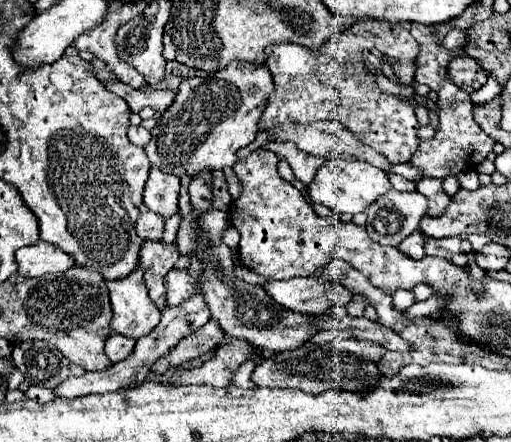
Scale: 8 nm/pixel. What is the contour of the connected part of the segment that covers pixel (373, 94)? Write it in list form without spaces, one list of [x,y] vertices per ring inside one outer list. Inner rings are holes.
[[[360,21],[360,23],[354,23],[352,27],[348,27],[346,31],[342,31],[342,33],[338,33],[338,35],[334,35],[334,37],[330,37],[328,39],[328,43],[324,45],[324,47],[320,47],[320,51],[308,51],[308,47],[296,47],[296,43],[276,43],[276,47],[268,47],[268,51],[266,51],[266,67],[272,71],[272,77],[274,77],[274,85],[276,85],[276,91],[272,93],[272,97],[270,97],[270,101],[268,101],[268,105],[266,105],[266,109],[264,109],[264,115],[262,115],[262,119],[260,119],[260,129],[272,129],[272,127],[276,127],[278,123],[282,123],[282,121],[294,121],[294,123],[312,123],[312,121],[320,121],[320,119],[330,119],[330,121],[338,121],[338,123],[342,123],[342,125],[346,125],[348,129],[352,129],[354,131],[354,135],[364,143],[364,145],[370,145],[370,147],[374,147],[378,153],[382,153],[390,163],[408,163],[410,159],[412,159],[412,155],[418,151],[418,145],[420,145],[420,139],[418,139],[418,129],[420,129],[420,125],[418,125],[418,119],[416,119],[416,113],[414,113],[414,107],[406,101],[406,99],[402,99],[402,97],[394,97],[394,95],[384,95],[380,89],[378,89],[378,85],[376,85],[376,77],[374,75],[368,75],[366,73],[366,67],[364,67],[364,59],[362,59],[362,53],[364,53],[364,47],[368,47],[368,43],[372,41],[372,45],[374,47],[378,47],[382,53],[392,53],[392,55],[398,55],[398,53],[394,53],[394,47],[388,47],[388,45],[402,45],[400,49],[400,55],[412,55],[412,59],[416,59],[416,55],[418,55],[418,43],[416,43],[416,39],[410,35],[410,25],[396,25],[396,27],[390,27],[390,25],[382,25],[382,27],[372,27],[372,31],[378,31],[378,33],[374,33],[374,37],[368,37],[368,35],[364,35],[362,31],[364,31],[364,21]]]

